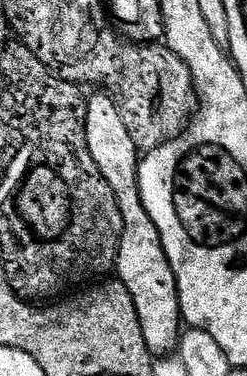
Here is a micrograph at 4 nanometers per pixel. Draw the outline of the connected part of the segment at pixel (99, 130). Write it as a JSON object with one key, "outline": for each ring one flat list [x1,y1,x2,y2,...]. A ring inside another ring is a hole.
{"outline":[[97,90,88,97,85,110,85,133,87,146,91,150,91,158,95,158,95,166,107,178,108,185,115,192,115,202,119,202,120,213,123,214,123,238,119,242,119,250,115,267,116,279,131,294,131,302,135,302,135,314,139,314,139,326,143,326,143,342,147,342,147,350,155,358,169,358,178,351,183,331,181,319,181,303,177,293,175,274,171,270,171,262,167,262,167,254,163,250,163,242,159,238,159,230,155,230,155,222,151,222,151,214,147,214,147,206,143,206,143,198,139,190,139,174,137,166,139,153,131,134,127,134,127,126,123,126,123,118,119,118,119,110,113,97,104,90]]}

